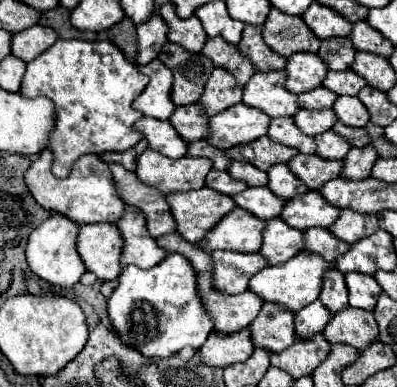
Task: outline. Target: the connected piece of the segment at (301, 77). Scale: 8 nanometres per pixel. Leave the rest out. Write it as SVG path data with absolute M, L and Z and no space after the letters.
M301 52L287 58L285 76L287 76L287 90L293 94L309 92L317 86L321 86L323 76L327 74L327 66L319 60L317 54Z

